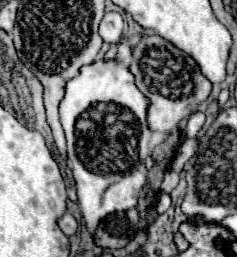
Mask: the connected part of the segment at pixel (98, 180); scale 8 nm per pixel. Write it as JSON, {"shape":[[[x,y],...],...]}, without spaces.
{"shape":[[[99,58],[91,64],[85,64],[79,68],[79,74],[65,84],[65,96],[59,104],[61,124],[67,138],[67,164],[73,170],[75,188],[77,188],[77,202],[79,210],[85,222],[85,228],[89,234],[95,232],[99,226],[99,220],[105,216],[117,212],[117,210],[129,210],[137,206],[139,194],[147,182],[147,168],[145,158],[149,152],[149,140],[151,130],[147,126],[147,108],[151,100],[135,88],[135,76],[131,76],[129,64],[117,60],[117,58]]]}

